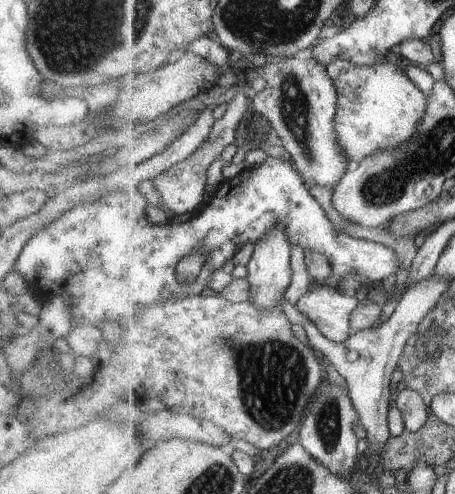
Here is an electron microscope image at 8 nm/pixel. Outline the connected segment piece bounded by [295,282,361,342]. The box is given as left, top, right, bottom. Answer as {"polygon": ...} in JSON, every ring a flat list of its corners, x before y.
{"polygon":[[310,282,309,291,295,306,319,328,321,334,335,342,345,342,351,334,351,313,359,306,360,295,341,294,339,288]]}

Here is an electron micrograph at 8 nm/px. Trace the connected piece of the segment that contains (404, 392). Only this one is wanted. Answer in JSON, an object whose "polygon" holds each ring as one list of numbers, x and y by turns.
{"polygon":[[401,386,398,390,396,404,403,414,405,426,409,431,417,432,417,430,421,430,425,426,431,410,430,406,425,402,423,394,419,394,417,390]]}

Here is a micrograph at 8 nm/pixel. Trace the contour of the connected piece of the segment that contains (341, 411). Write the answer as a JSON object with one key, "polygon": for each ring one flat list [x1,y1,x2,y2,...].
{"polygon":[[323,378,323,384,311,398,311,408,307,408,307,416,303,420,303,428,299,430,300,442,317,460,322,461,327,468,334,470,339,476,349,478,357,470,359,437,353,429,353,423,360,423,359,412,353,406,349,386,331,384,328,378]]}

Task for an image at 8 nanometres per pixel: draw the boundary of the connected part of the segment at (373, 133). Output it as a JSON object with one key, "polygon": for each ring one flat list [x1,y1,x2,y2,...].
{"polygon":[[380,58,373,66,359,66,350,60,337,59,327,66,327,72,338,88,335,132,351,162,350,170,357,170,361,162,377,150,399,148,413,140,429,100,398,64]]}

